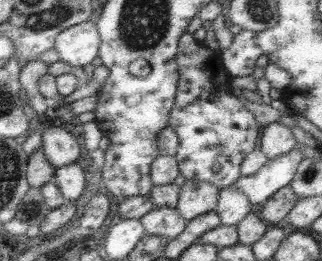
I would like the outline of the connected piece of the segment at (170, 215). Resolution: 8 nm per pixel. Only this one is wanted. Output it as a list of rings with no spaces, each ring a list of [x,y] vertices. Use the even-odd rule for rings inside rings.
[[[169,206],[155,207],[138,219],[147,235],[163,236],[168,240],[178,236],[186,224],[181,214]]]

